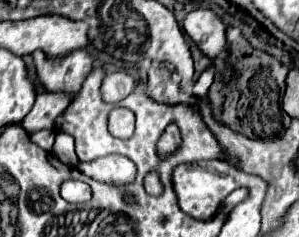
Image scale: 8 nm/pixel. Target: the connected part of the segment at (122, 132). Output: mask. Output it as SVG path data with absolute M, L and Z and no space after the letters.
M126 108L113 109L108 118L108 130L117 138L130 138L135 129L135 115Z

